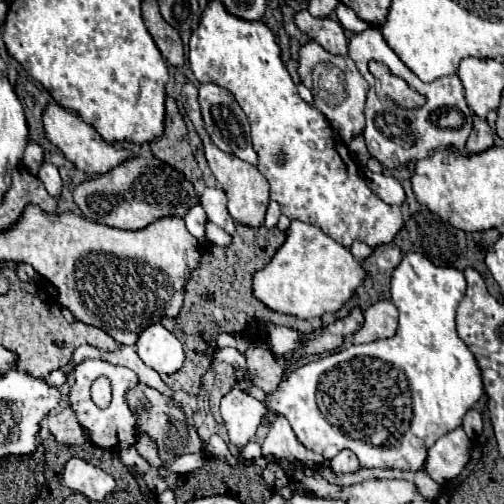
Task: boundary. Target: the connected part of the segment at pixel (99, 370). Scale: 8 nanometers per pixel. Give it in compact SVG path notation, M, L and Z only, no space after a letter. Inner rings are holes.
M86 359L86 361L78 363L72 369L72 373L74 373L74 383L70 385L70 391L68 391L68 407L76 413L80 427L88 431L90 441L104 451L122 451L122 449L132 447L136 443L136 435L138 435L138 417L126 405L126 391L132 389L134 385L138 385L136 373L128 367L112 365L102 359ZM98 377L108 377L110 385L112 385L112 401L104 409L98 407L90 395L90 387Z

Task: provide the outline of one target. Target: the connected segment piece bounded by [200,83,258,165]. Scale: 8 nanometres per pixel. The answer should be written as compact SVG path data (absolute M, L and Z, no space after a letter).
M216 83L200 85L200 109L202 109L202 119L204 119L204 129L218 149L232 153L238 159L244 159L252 165L258 165L258 153L254 151L252 141L250 141L248 119L228 89L218 87Z

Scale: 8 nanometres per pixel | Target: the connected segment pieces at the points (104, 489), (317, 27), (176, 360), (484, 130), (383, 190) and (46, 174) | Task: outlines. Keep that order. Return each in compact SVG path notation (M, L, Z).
M80 457L68 459L64 469L64 485L92 501L104 501L104 497L116 487L112 475L102 473L98 467Z
M306 9L298 11L294 15L294 23L300 31L304 31L306 35L310 35L310 39L314 39L316 43L320 43L326 51L334 53L334 55L346 55L348 49L348 39L344 37L344 29L340 27L338 21L330 19L330 17L312 17Z
M152 323L140 333L136 351L138 357L160 375L170 375L184 363L184 349L180 339L172 335L162 323Z
M476 117L472 133L470 133L468 143L466 143L466 151L468 153L478 153L478 151L488 149L492 143L494 143L494 139L492 139L492 129L490 129L488 121Z
M364 169L362 175L366 177L366 185L370 185L370 189L374 189L374 193L388 205L400 205L404 201L404 189L394 177L384 177L382 173L372 173L370 169Z
M42 163L40 171L38 171L38 179L44 183L46 191L48 191L52 197L58 197L58 199L60 199L62 179L60 179L60 173L58 173L58 167L56 167L56 165L52 165L52 163Z

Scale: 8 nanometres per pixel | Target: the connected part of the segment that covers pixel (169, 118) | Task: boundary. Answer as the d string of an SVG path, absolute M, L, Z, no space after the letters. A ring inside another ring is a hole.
M172 97L166 99L166 119L164 119L164 133L162 137L150 141L150 149L154 157L166 161L170 167L178 169L188 181L196 183L202 179L198 163L194 159L192 147L186 137L186 125L182 115L178 113L176 101Z

